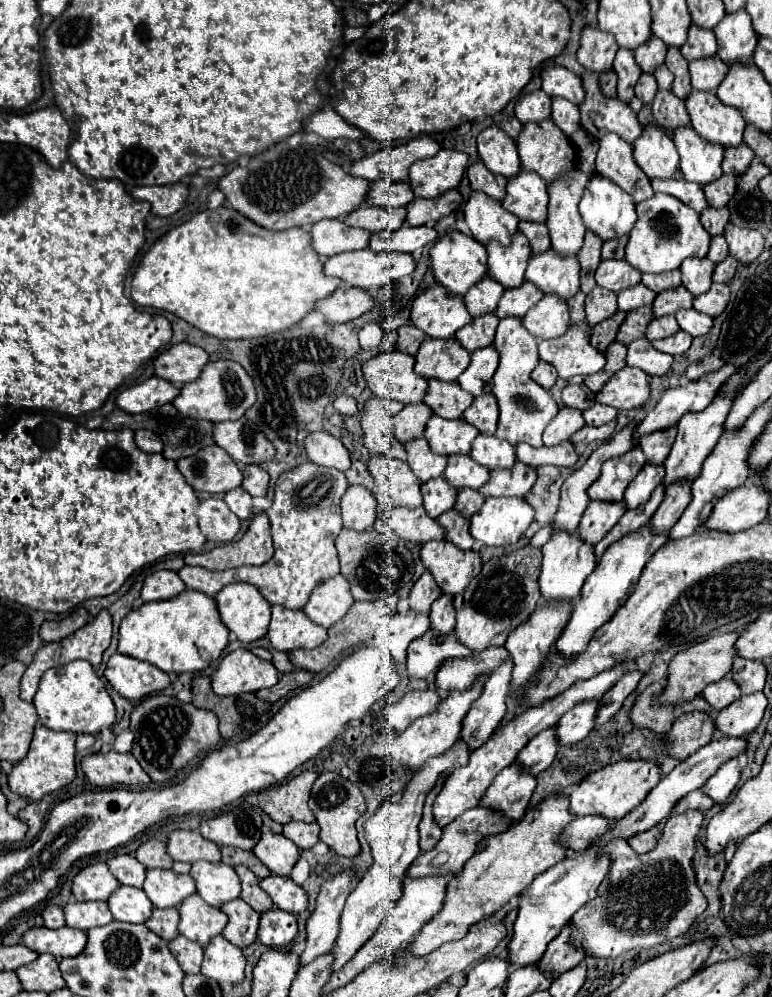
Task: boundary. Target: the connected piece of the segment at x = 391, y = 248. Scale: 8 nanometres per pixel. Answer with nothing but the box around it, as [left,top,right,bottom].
[370,226,438,252]

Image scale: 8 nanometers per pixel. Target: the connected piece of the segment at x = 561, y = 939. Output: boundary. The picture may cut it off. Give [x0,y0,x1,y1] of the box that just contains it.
[536,810,708,978]

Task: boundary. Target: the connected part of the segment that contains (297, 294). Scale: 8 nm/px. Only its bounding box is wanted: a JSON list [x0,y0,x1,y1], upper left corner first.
[132,206,342,340]

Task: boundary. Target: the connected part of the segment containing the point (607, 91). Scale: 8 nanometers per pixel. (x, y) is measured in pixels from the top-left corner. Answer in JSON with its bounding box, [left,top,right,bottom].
[600,70,616,98]

